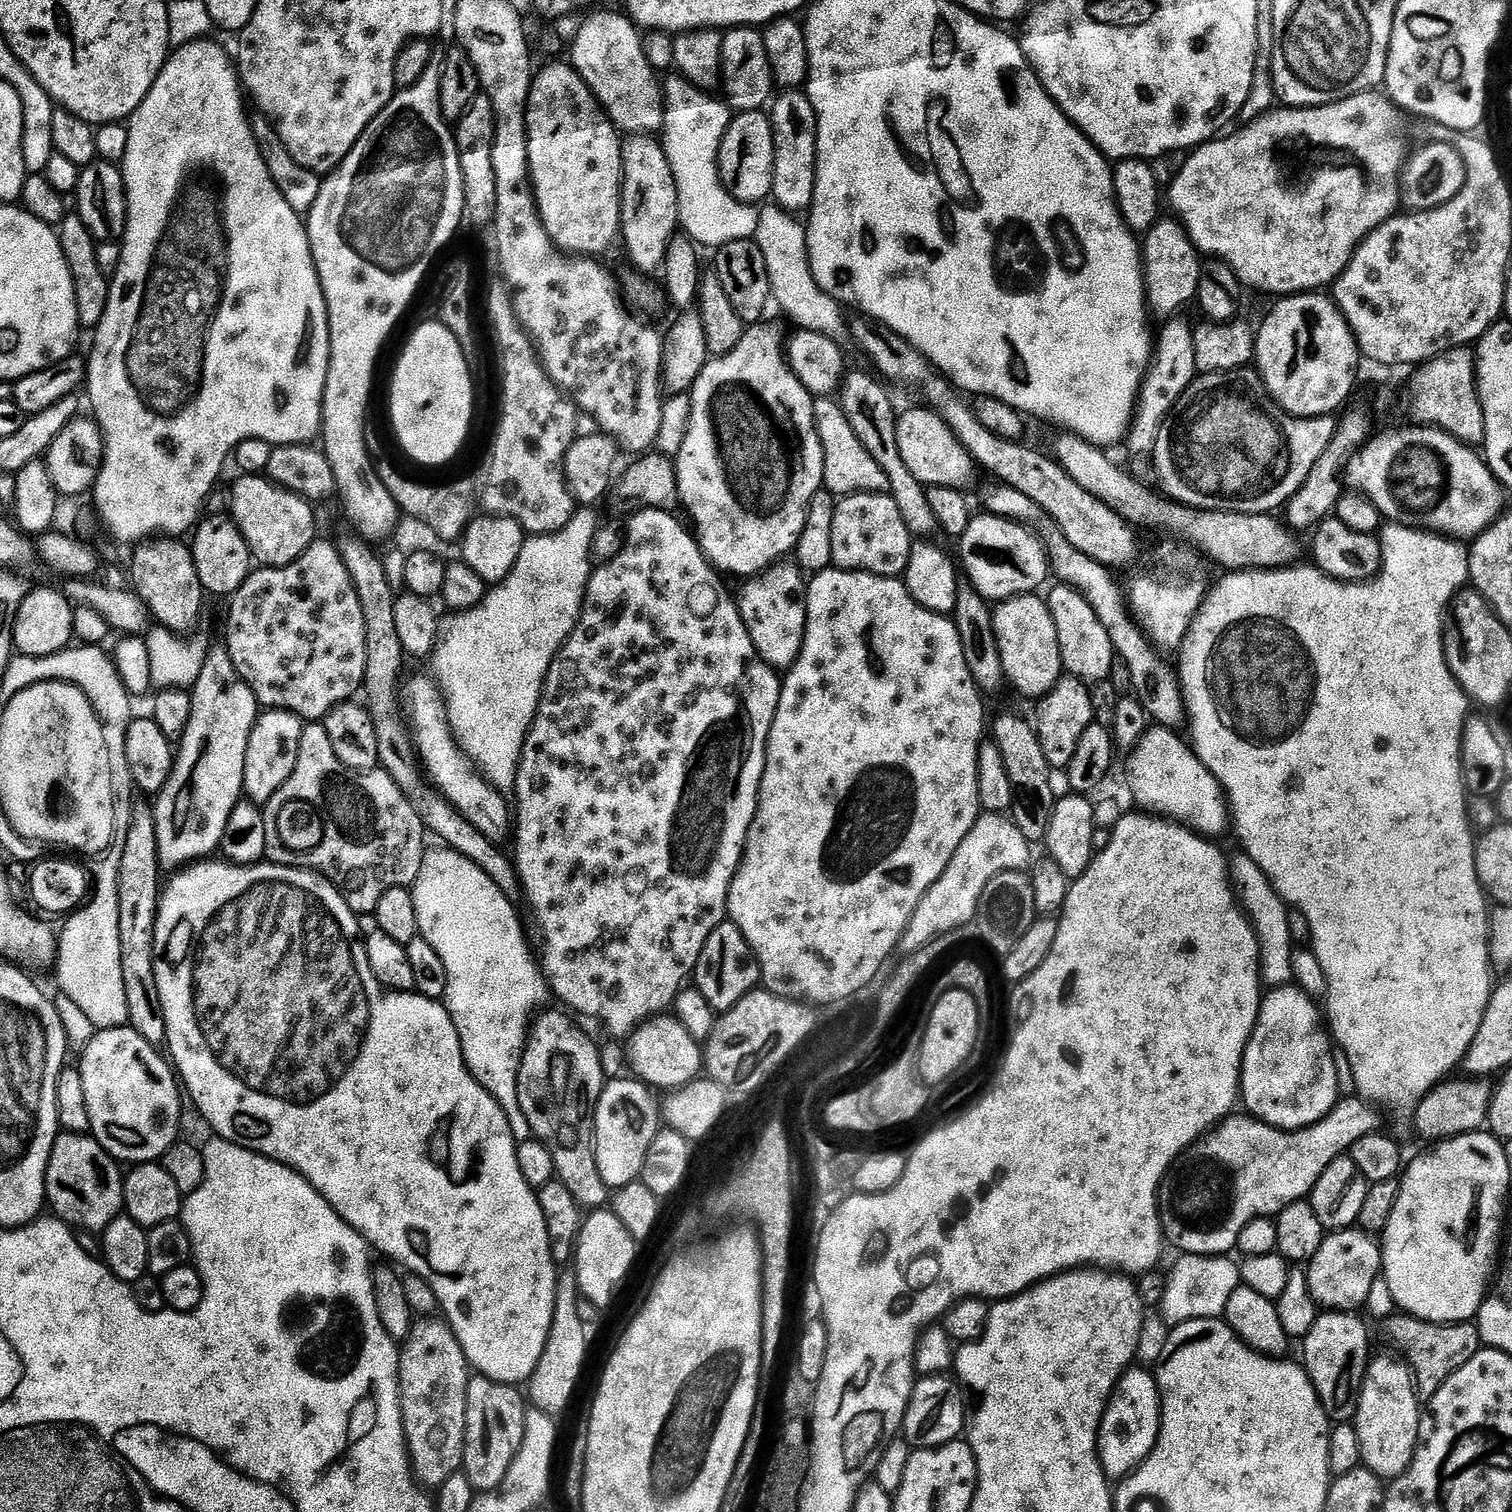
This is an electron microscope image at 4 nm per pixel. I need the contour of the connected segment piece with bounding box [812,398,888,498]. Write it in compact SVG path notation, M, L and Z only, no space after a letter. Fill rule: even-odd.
M820 398L812 405L818 438L822 442L822 458L824 459L823 487L837 498L853 496L855 492L888 492L888 478L882 466L870 456L870 450L858 442L858 434L854 434L854 426L846 418L839 403L832 398Z

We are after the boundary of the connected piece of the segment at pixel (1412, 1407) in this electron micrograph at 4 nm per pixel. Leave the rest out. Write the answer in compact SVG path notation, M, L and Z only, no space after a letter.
M1380 1356L1376 1360L1375 1357L1364 1375L1364 1388L1360 1391L1360 1405L1354 1421L1363 1467L1384 1482L1391 1482L1402 1475L1416 1453L1421 1415L1422 1401L1416 1395L1412 1369L1400 1358Z

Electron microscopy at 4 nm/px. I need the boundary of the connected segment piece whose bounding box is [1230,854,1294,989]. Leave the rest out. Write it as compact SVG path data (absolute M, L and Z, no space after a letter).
M1238 854L1231 859L1230 875L1238 893L1238 899L1256 930L1260 943L1260 975L1269 989L1283 988L1293 983L1291 960L1294 951L1290 934L1290 908L1274 890L1270 878L1266 878L1258 865L1249 857Z

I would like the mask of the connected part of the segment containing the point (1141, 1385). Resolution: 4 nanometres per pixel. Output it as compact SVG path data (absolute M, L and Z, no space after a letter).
M1129 1367L1120 1377L1100 1423L1100 1465L1104 1467L1105 1476L1112 1482L1131 1476L1144 1463L1144 1459L1154 1450L1160 1433L1160 1388L1149 1369L1147 1372L1144 1368L1136 1367Z

